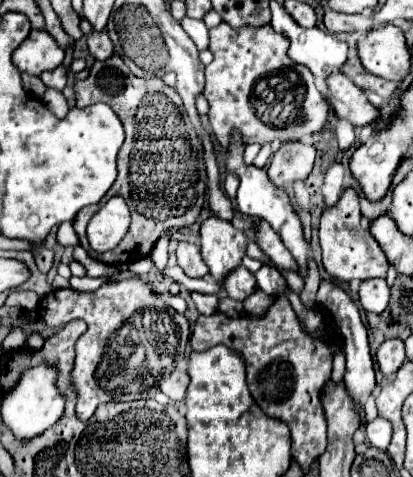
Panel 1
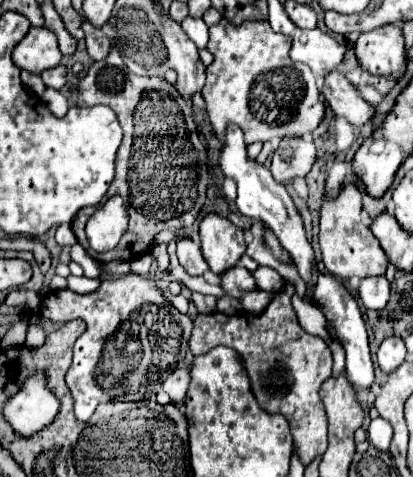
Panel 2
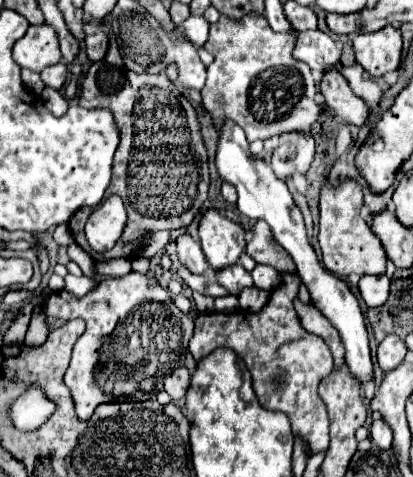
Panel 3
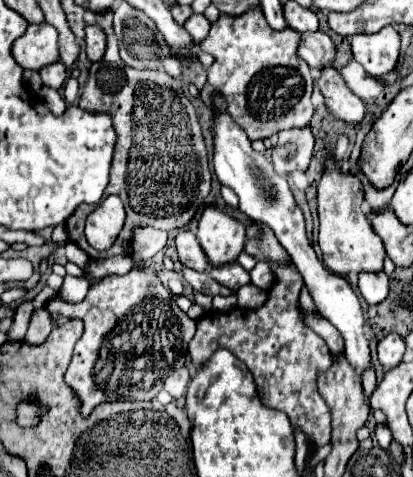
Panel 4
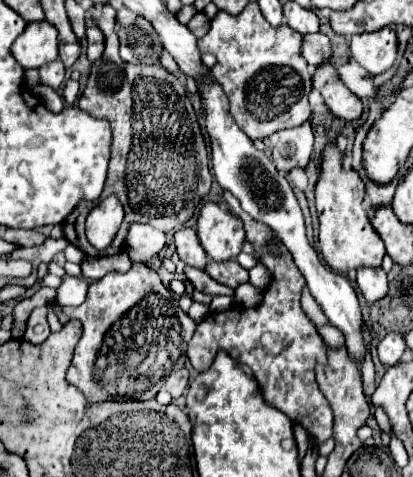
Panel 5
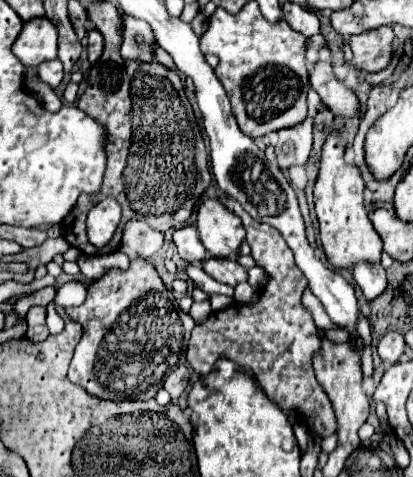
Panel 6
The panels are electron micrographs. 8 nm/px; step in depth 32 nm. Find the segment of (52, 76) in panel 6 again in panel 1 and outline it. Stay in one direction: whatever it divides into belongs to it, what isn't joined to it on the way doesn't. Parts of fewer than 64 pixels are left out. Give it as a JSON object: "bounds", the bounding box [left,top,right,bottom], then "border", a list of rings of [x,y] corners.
{"bounds":[40,66,68,90],"border":[[[64,66],[52,70],[52,72],[44,72],[44,76],[40,76],[42,82],[46,84],[46,88],[54,88],[54,90],[62,90],[68,82],[68,72]]]}

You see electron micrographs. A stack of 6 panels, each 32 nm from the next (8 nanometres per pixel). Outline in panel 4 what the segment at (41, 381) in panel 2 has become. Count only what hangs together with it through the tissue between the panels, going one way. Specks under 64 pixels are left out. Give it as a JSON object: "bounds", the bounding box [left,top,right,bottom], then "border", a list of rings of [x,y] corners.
{"bounds":[16,394,46,428],"border":[[[30,394],[24,400],[20,400],[16,408],[16,422],[20,428],[32,428],[42,420],[44,414],[46,414],[44,404],[40,404],[34,394]]]}

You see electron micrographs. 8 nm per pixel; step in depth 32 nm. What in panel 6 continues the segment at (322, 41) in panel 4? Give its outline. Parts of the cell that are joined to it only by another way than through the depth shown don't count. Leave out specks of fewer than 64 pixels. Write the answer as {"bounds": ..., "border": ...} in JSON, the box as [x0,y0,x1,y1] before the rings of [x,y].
{"bounds":[306,34,326,71],"border":[[[314,34],[312,38],[308,38],[308,42],[306,42],[306,62],[310,66],[310,71],[316,62],[318,62],[318,54],[320,54],[320,50],[322,48],[326,48],[326,38],[322,36],[322,34]]]}

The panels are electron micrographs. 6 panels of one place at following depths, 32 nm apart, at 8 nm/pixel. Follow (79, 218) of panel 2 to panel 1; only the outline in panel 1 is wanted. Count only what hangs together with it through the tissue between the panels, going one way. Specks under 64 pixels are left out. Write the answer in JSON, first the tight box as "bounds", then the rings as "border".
{"bounds":[74,54,208,264],"border":[[[118,54],[112,56],[112,60],[94,62],[90,76],[86,80],[76,80],[74,90],[78,108],[104,102],[120,116],[124,124],[126,140],[118,152],[118,178],[104,200],[118,194],[128,202],[132,212],[130,232],[114,250],[104,254],[94,252],[86,240],[86,224],[96,214],[100,204],[78,212],[74,230],[80,238],[80,246],[92,258],[104,264],[130,264],[146,258],[164,230],[190,226],[198,218],[204,206],[208,180],[204,176],[204,152],[200,152],[200,140],[196,140],[196,132],[192,132],[192,122],[184,112],[178,92],[168,88],[160,78],[140,80],[128,70]]]}

